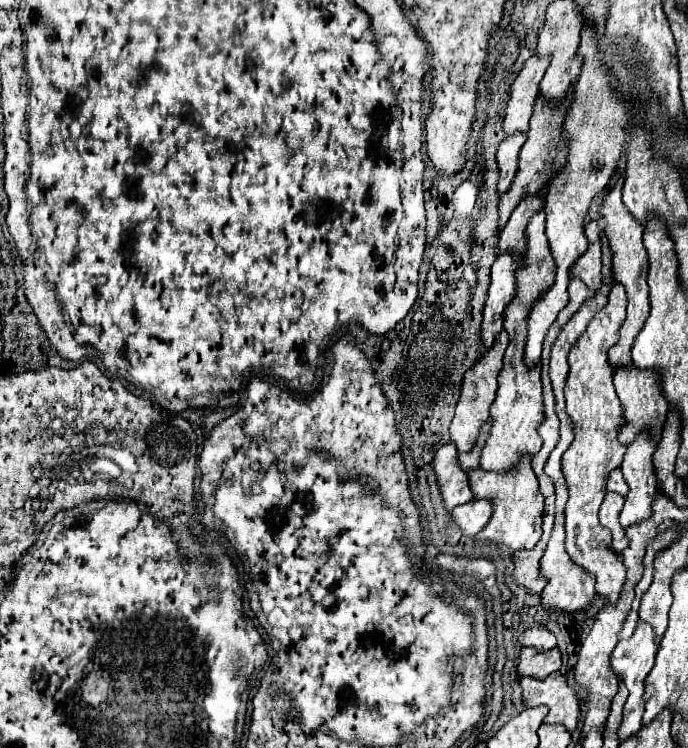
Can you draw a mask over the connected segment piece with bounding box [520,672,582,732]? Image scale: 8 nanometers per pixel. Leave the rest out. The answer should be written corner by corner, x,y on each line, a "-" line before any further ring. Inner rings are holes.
554,672
544,680
524,676
520,680
520,686
524,690
524,704
528,708
532,706
550,706
550,712
546,716
546,722
550,724
566,724
570,732
576,730
580,720
580,696
578,692
568,684
566,676
562,672

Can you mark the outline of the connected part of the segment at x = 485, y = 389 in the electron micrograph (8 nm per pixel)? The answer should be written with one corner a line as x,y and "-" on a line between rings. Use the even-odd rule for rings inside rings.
502,330
496,338
492,348
478,358
478,362
472,366
472,370
466,372
464,376
464,384
462,384
462,396
460,402
456,406
456,416
450,424
450,438
452,442
458,446
460,452
468,452
472,450
472,446
476,444
476,438
480,434
482,424
488,420
488,410
496,398
496,390
498,390
498,374
502,370
502,360
504,360
504,352
508,348
508,336
506,330

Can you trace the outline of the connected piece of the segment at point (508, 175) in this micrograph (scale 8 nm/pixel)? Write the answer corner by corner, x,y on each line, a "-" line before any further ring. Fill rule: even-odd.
512,134
512,136
506,136
498,146
496,160
500,168
500,180
498,180
500,194
508,192
510,184
514,182
514,176
518,172
518,154
524,142
526,142
526,134

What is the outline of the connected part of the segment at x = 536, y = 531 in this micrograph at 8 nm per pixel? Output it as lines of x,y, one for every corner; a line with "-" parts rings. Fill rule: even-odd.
524,454
522,460
506,472
488,472
482,468
474,468
468,472
470,486
474,498
488,498
494,502
494,516
490,518
488,526
476,534
480,540
492,540
506,544
512,552
520,548
534,548
540,540
540,526
542,526
542,510
544,510
544,496
538,488
536,474
530,468
530,456

